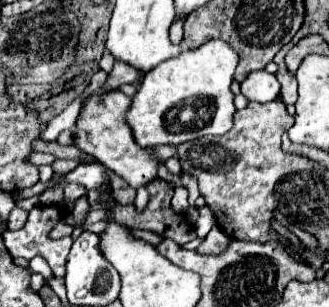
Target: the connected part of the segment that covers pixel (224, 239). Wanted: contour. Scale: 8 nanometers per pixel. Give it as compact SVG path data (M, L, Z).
M213 226L209 236L197 246L197 252L201 252L201 254L221 254L227 248L227 242L231 242L231 238L223 232L223 228Z

